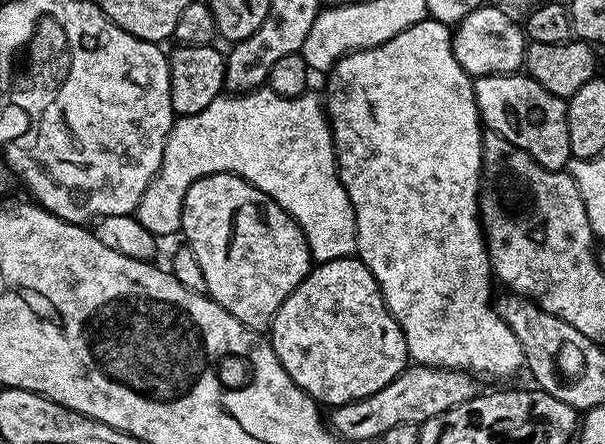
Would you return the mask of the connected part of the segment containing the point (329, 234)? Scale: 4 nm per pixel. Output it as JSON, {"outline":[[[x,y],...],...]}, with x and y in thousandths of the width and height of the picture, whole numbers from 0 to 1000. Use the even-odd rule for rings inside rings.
{"outline":[[[430,196],[421,200],[415,209],[390,209],[387,214],[364,214],[359,223],[352,223],[352,232],[345,232],[345,241],[339,241],[339,250],[332,250],[326,259],[312,259],[311,264],[291,261],[279,304],[276,306],[276,320],[273,322],[273,340],[269,342],[269,356],[266,358],[266,376],[260,385],[260,394],[246,412],[246,421],[240,421],[240,439],[233,439],[233,457],[226,473],[226,491],[245,516],[246,523],[256,527],[263,538],[271,538],[281,529],[281,525],[294,527],[298,523],[302,502],[302,459],[306,457],[306,439],[312,430],[312,421],[319,421],[319,412],[326,403],[334,399],[344,399],[354,390],[383,390],[392,394],[398,403],[405,403],[418,421],[425,421],[438,439],[445,439],[450,448],[461,459],[466,471],[478,482],[486,498],[498,511],[498,520],[504,529],[504,538],[511,547],[511,565],[514,568],[514,586],[521,592],[532,592],[537,588],[549,588],[550,583],[564,583],[565,579],[582,577],[588,568],[587,556],[587,477],[583,475],[583,457],[577,448],[577,439],[570,430],[570,421],[564,412],[560,401],[560,376],[554,367],[554,324],[547,311],[547,279],[540,273],[540,257],[537,252],[536,230],[531,225],[519,205],[509,205],[498,212],[496,218],[466,218],[458,214],[448,200],[440,196]],[[498,327],[531,327],[531,336],[521,336],[521,340],[501,340]],[[471,417],[481,426],[481,421],[494,421],[498,426],[507,426],[507,444],[478,444],[478,426],[471,426]]]}

